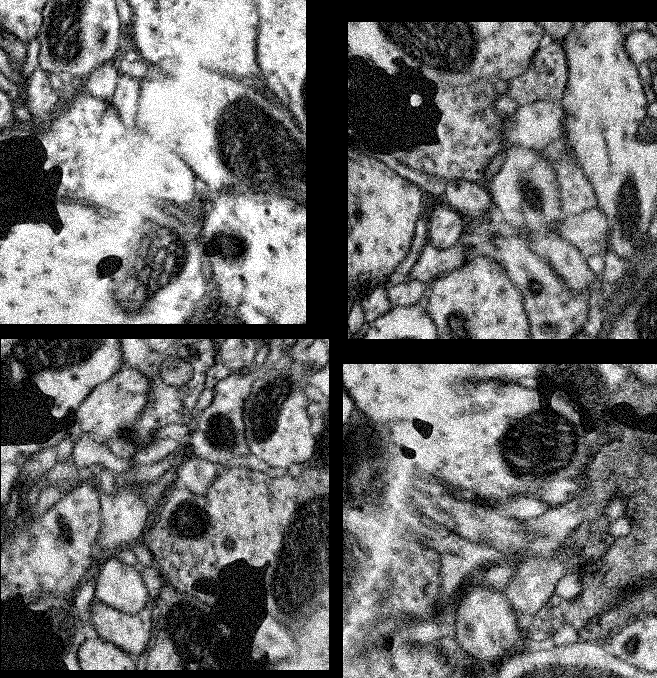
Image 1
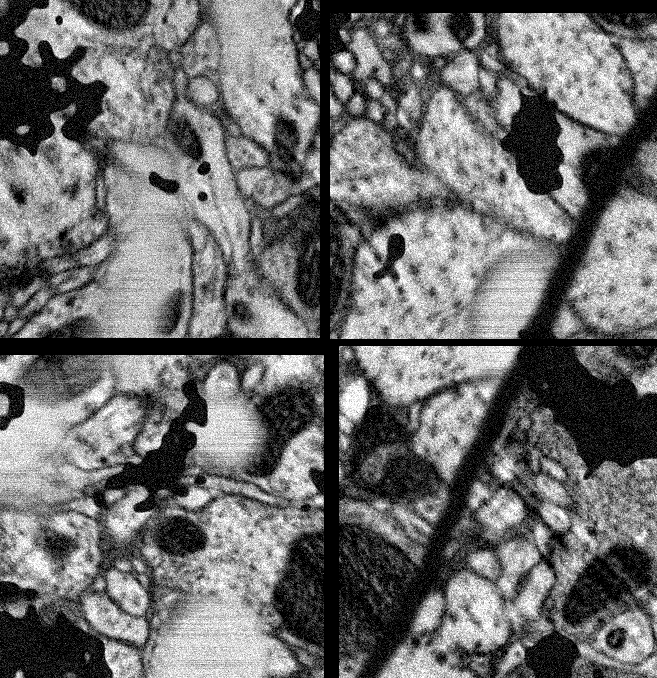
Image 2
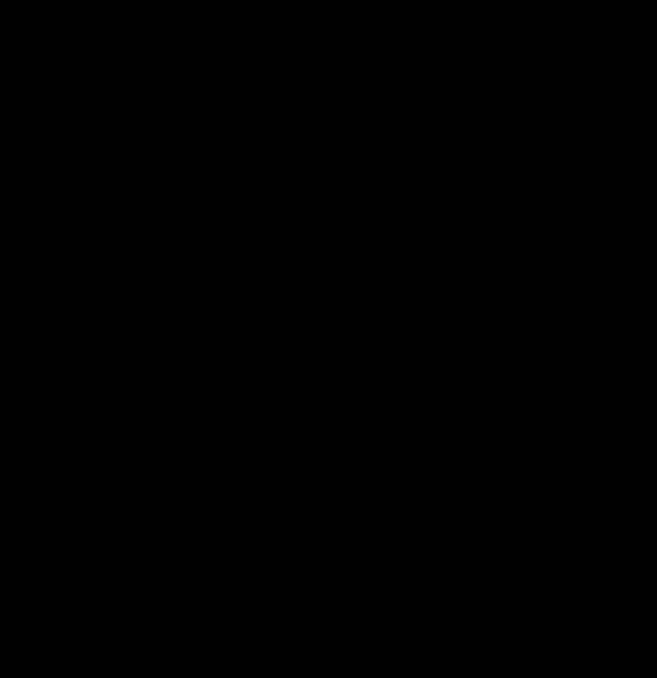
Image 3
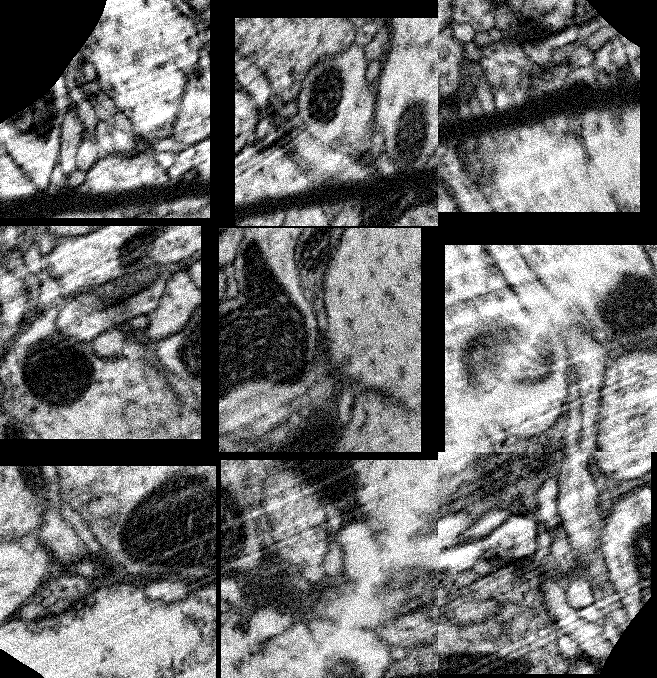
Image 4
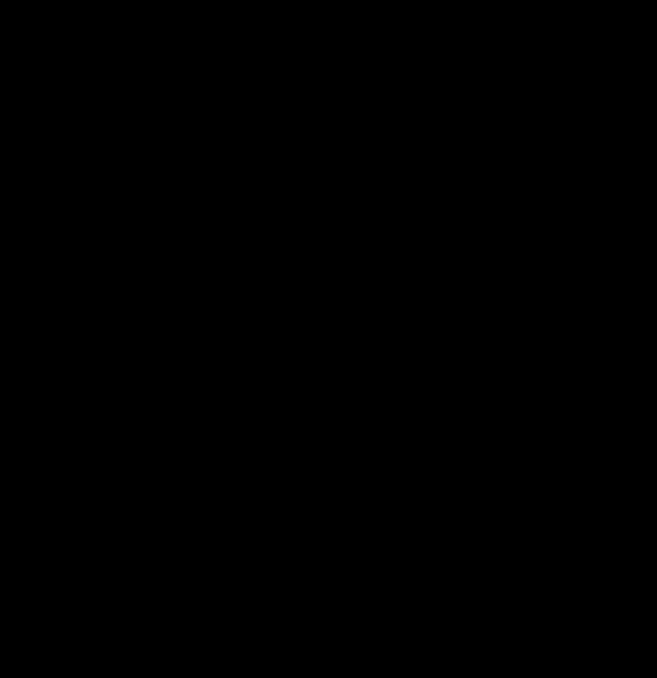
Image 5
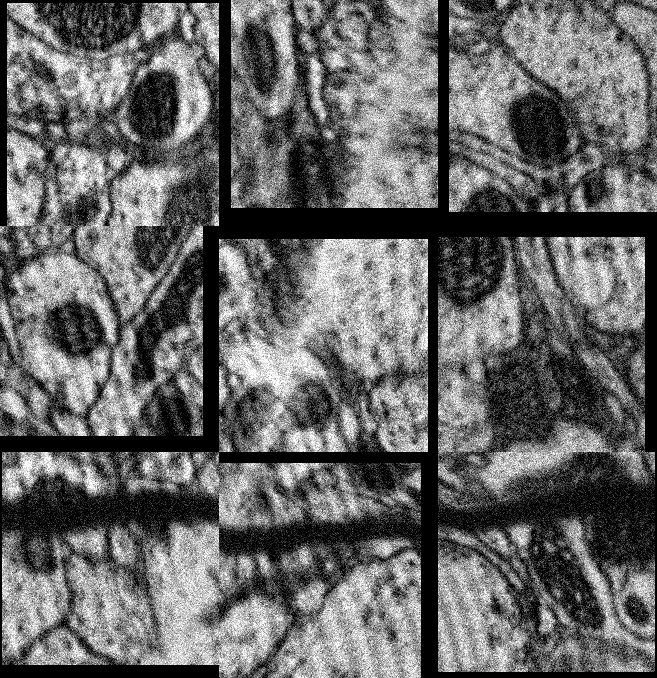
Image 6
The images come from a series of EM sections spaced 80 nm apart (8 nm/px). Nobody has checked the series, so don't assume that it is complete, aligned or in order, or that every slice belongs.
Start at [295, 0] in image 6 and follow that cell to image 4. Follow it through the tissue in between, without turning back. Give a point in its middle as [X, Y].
[446, 50]

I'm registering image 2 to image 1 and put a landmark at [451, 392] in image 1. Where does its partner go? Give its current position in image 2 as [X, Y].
[465, 399]

